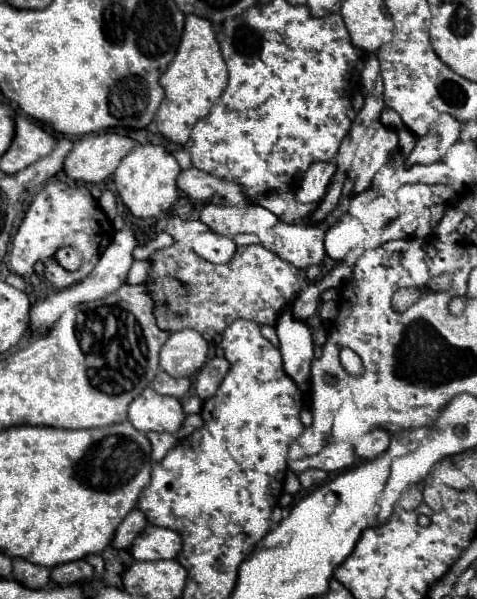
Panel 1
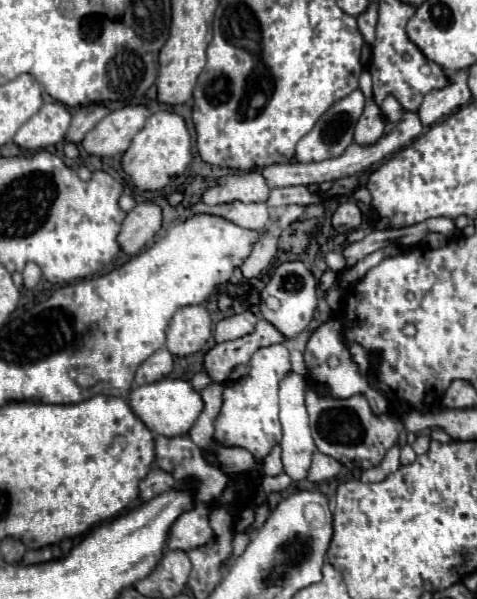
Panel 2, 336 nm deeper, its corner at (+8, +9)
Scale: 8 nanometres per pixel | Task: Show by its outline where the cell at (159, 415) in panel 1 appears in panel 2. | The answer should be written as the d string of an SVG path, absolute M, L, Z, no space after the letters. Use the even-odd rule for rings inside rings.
M161 379L149 385L135 387L129 397L127 397L133 413L149 427L151 433L155 435L165 435L165 437L175 437L175 435L187 435L187 431L193 427L197 421L203 401L197 391L191 389L191 385L183 379Z

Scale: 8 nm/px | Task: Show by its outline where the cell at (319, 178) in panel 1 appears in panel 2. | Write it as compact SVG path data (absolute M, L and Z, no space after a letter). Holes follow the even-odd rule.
M359 89L343 97L339 103L331 105L331 109L327 109L327 113L323 113L323 117L315 123L315 129L297 143L295 159L299 163L311 163L311 161L325 161L331 157L339 157L339 153L343 153L343 149L347 149L347 145L353 143L353 129L363 113L363 105L365 105L365 97Z

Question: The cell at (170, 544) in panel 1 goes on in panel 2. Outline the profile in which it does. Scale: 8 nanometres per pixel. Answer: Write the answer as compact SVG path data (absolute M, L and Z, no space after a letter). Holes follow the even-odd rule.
M199 503L193 509L181 513L169 531L167 549L189 551L199 545L205 545L211 539L207 513L209 513L209 507L199 505Z

